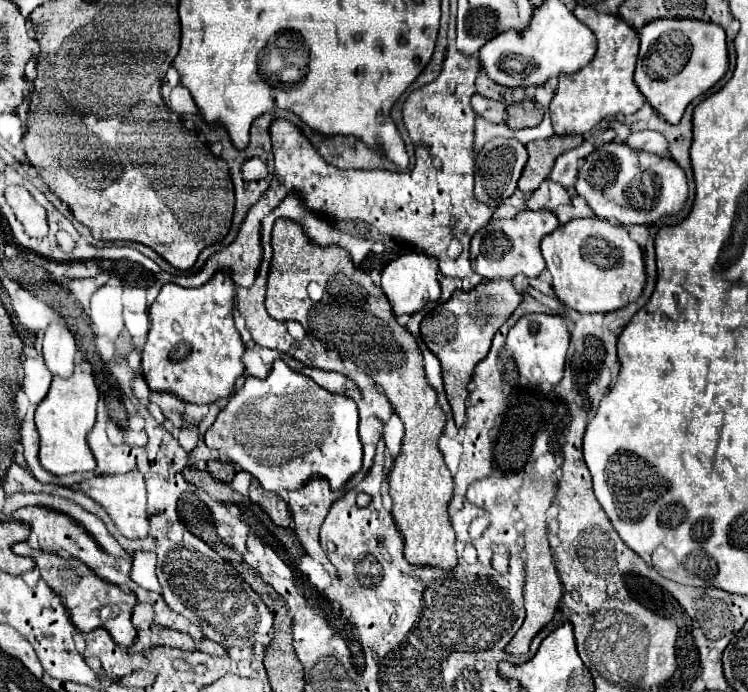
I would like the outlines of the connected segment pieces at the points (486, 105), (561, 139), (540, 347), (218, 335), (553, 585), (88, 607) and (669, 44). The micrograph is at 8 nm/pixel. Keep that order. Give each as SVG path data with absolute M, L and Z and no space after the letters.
M475 94L471 98L471 104L473 104L473 110L483 116L485 120L491 120L493 124L501 124L505 122L505 116L507 116L507 106L503 102L497 102L497 100L489 100L481 94Z
M551 136L545 140L529 142L527 152L529 160L523 168L523 174L519 178L519 190L525 194L531 194L541 186L541 182L547 180L547 176L553 170L553 164L559 154L573 150L583 144L583 136Z
M527 314L523 316L507 334L507 346L511 356L519 368L519 374L527 378L531 384L557 384L563 378L565 354L569 348L569 332L567 324L561 316L549 314Z
M227 270L215 272L215 276L199 288L181 288L177 284L165 284L157 300L149 306L151 328L141 352L143 354L141 372L149 388L157 392L171 392L179 396L183 402L193 404L213 404L221 398L227 398L233 392L235 382L245 372L241 360L245 344L241 342L241 336L235 328L233 312L235 312L235 284Z
M551 454L541 456L535 460L535 466L527 476L523 478L523 486L519 488L519 502L517 510L521 514L521 520L525 522L525 552L527 552L527 562L525 562L525 622L521 630L515 634L515 638L509 642L507 652L511 654L525 654L529 652L529 644L533 636L553 620L559 600L563 596L563 586L557 574L557 568L553 564L553 556L549 552L549 542L547 542L547 508L555 496L557 490L557 464L551 460Z
M19 542L13 546L15 554L21 556L31 556L37 564L37 568L41 570L41 578L61 596L65 608L69 610L71 622L81 630L81 632L91 632L95 628L105 628L111 638L117 644L123 646L131 646L137 630L131 624L131 608L137 602L137 596L133 592L123 592L119 586L103 582L99 576L95 576L81 560L75 558L61 558L61 556L51 556L51 552L43 552L43 550L33 550L27 542Z
M659 18L647 22L641 32L641 50L635 70L635 84L645 96L645 100L671 124L677 124L687 108L689 102L693 102L697 96L705 94L709 88L713 88L727 72L729 58L727 58L727 44L725 44L725 30L719 24L707 24L703 20L689 20L689 18Z

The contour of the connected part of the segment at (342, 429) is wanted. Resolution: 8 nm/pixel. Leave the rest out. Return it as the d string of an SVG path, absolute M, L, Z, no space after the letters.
M283 360L273 364L273 370L265 380L257 380L253 376L245 378L243 388L231 396L229 404L205 432L205 444L225 452L229 462L237 464L245 472L251 472L269 492L297 490L311 476L323 476L333 490L339 490L361 468L361 440L357 436L355 402L347 396L327 392L311 378L291 370Z

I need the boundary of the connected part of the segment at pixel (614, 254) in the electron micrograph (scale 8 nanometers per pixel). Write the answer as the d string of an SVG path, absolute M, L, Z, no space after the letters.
M597 216L569 220L559 226L543 238L541 252L551 272L557 298L577 312L607 314L625 308L641 296L647 284L641 246L629 238L623 226L615 226Z

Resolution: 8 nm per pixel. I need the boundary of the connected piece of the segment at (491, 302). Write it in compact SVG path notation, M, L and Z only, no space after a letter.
M483 280L469 292L455 290L447 302L437 304L435 310L423 318L421 338L441 362L443 386L457 428L461 428L465 422L465 400L469 396L467 384L473 376L473 368L487 356L495 332L505 324L521 300L523 296L513 288L511 280Z

